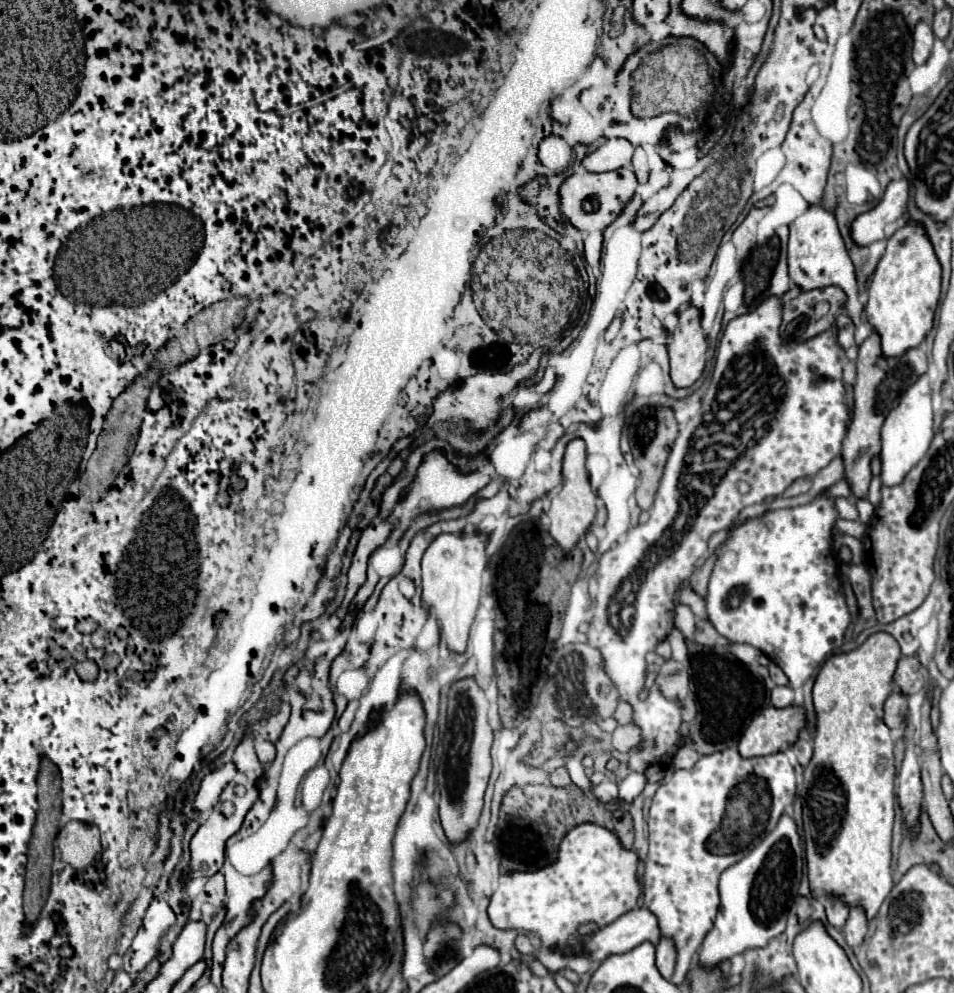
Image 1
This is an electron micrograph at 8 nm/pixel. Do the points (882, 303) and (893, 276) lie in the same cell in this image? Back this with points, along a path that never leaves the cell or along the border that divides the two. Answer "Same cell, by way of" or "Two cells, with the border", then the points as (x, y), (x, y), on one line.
Same cell, by way of (883, 290)

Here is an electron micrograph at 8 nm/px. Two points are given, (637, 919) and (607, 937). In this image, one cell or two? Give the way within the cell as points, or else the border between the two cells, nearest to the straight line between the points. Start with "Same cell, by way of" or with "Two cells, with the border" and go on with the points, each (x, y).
Same cell, by way of (623, 927)

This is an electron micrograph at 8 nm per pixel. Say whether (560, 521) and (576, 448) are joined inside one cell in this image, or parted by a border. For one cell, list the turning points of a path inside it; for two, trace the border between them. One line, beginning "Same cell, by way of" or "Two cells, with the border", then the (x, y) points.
Same cell, by way of (577, 486)

